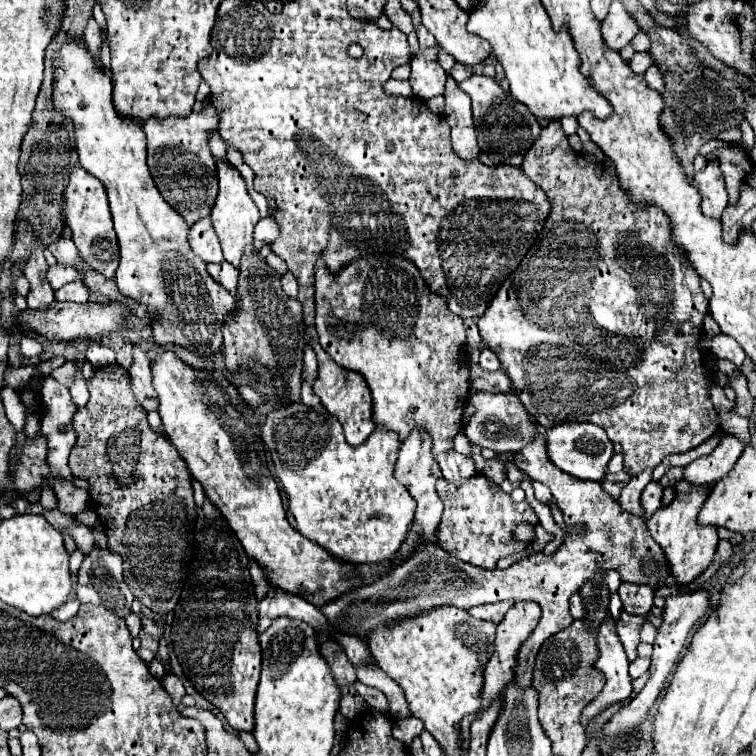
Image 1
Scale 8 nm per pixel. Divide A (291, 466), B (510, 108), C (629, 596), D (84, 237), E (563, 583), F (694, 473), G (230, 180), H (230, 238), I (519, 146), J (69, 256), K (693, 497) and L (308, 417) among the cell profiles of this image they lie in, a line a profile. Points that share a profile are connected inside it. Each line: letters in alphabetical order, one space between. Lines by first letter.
A L
B I
C
D
E
F
G H
J
K

